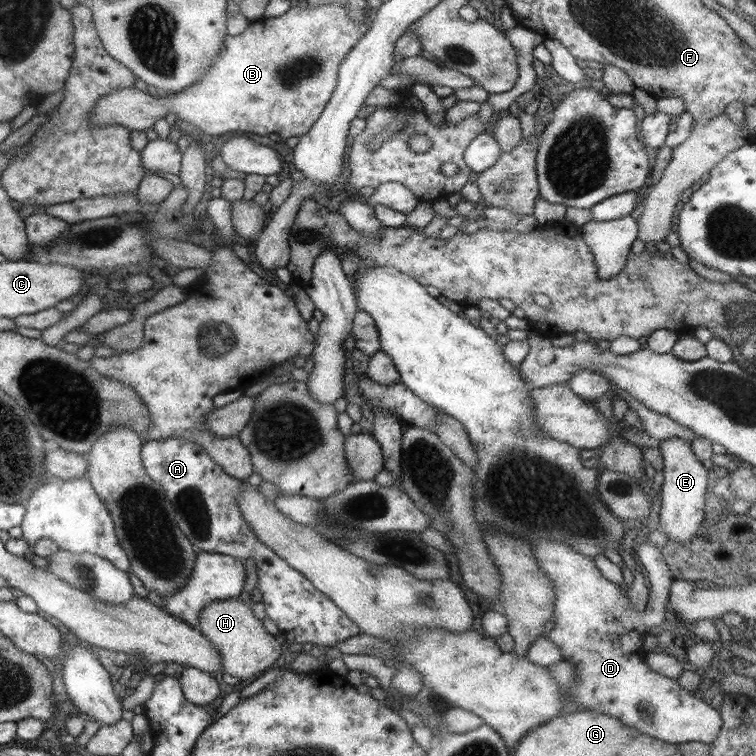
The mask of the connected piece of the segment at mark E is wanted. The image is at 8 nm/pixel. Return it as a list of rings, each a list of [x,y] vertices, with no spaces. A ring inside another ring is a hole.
[[[670,438],[670,440],[661,441],[659,450],[664,461],[664,468],[659,478],[660,498],[662,499],[659,516],[660,529],[668,535],[670,541],[684,546],[687,540],[693,537],[693,534],[700,528],[705,517],[705,503],[708,494],[708,482],[710,482],[708,469],[694,456],[690,442],[682,440],[682,438]]]

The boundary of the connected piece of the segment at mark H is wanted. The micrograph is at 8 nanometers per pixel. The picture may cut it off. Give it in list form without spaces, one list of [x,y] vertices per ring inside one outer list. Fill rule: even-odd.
[[[240,597],[226,600],[211,600],[201,610],[196,626],[218,649],[223,664],[223,673],[232,674],[240,681],[255,674],[264,673],[282,654],[282,639],[266,631],[262,619],[258,619],[247,603]]]

